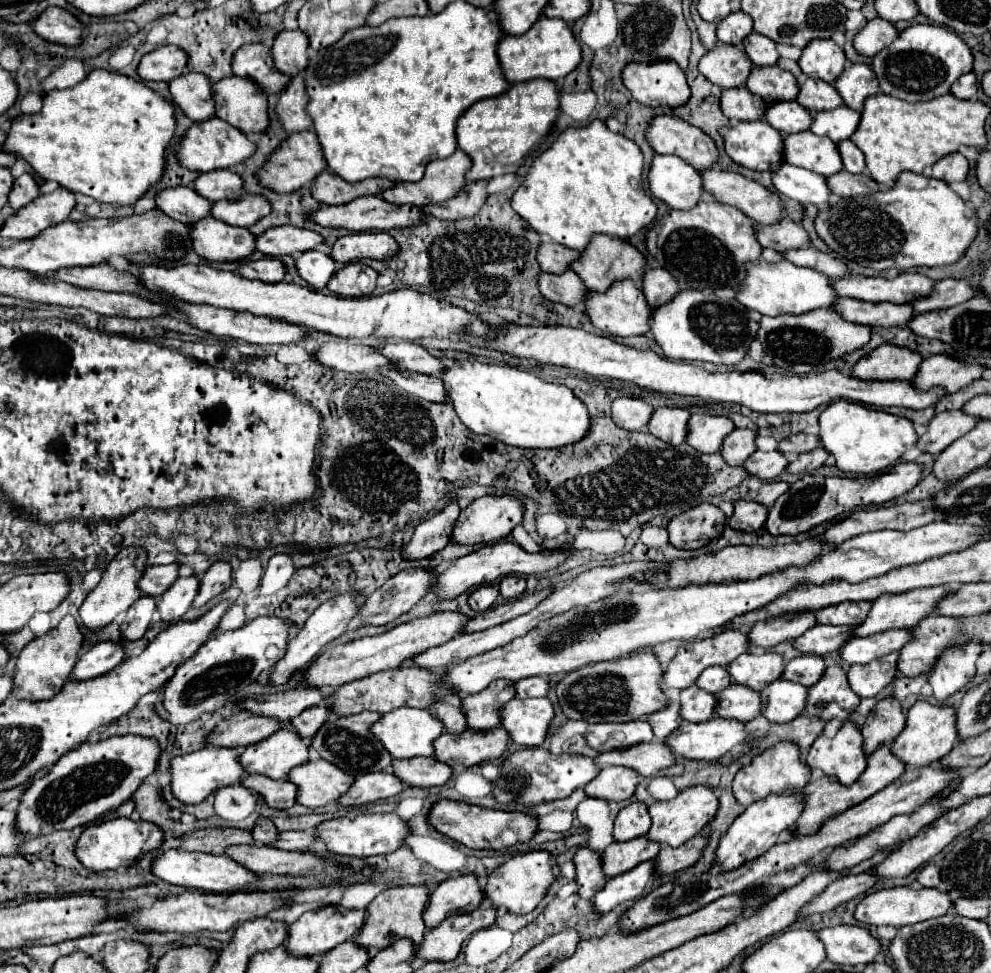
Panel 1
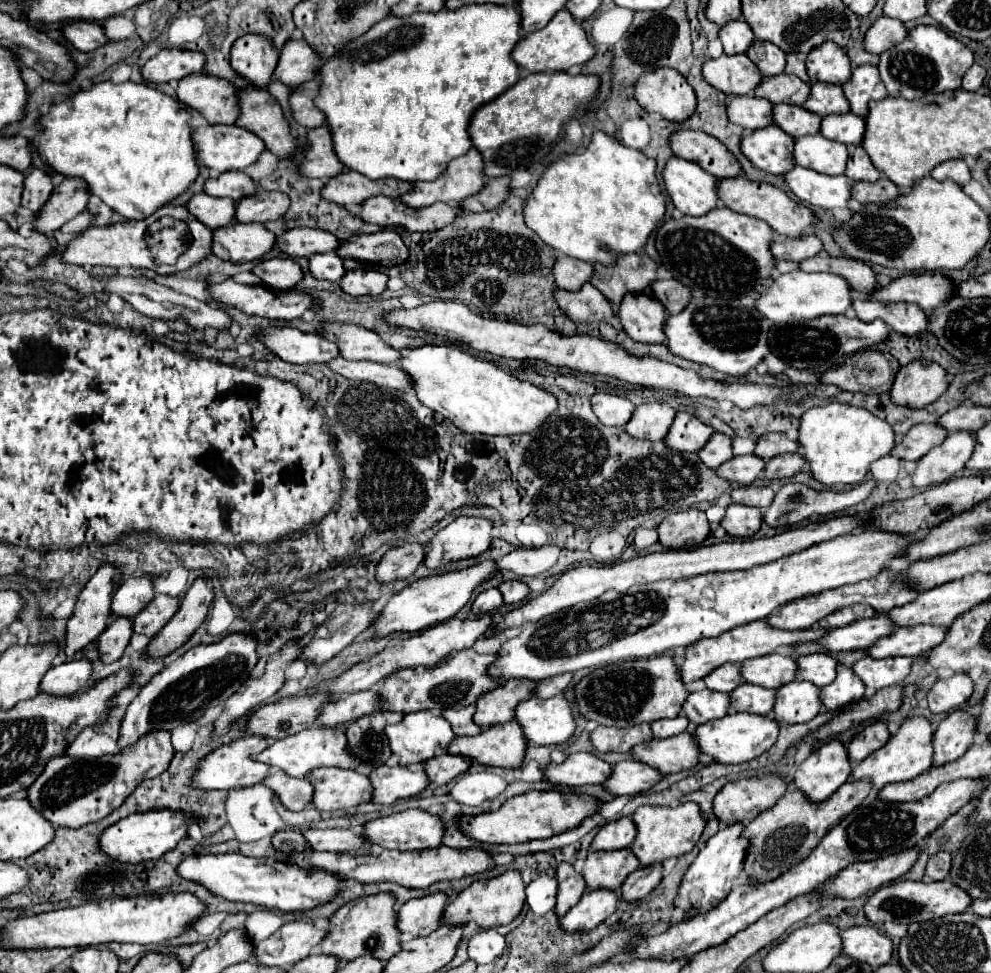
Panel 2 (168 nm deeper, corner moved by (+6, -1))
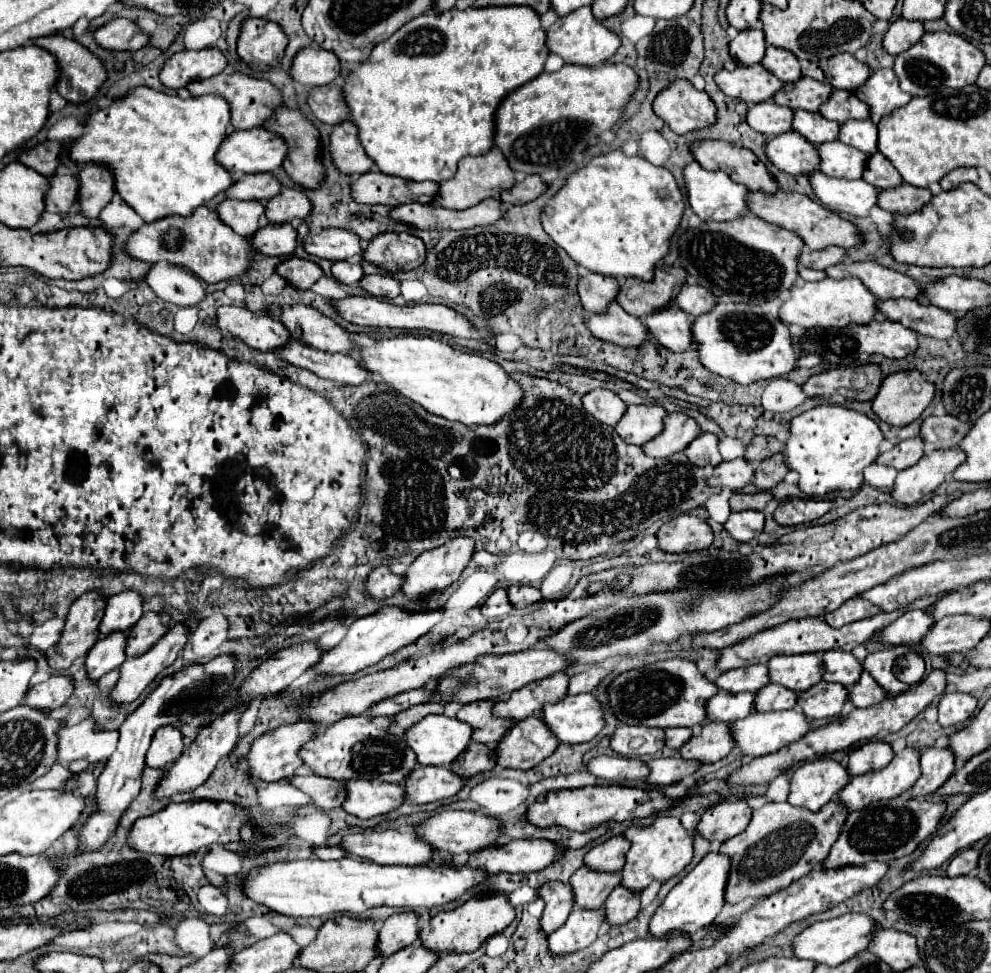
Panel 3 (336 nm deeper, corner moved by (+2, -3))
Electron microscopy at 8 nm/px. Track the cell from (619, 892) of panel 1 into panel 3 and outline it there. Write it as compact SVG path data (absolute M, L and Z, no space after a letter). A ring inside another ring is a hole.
M575 907L565 925L547 937L551 953L565 955L589 947L597 939L597 933L603 923L605 923L605 909L587 911L583 907Z

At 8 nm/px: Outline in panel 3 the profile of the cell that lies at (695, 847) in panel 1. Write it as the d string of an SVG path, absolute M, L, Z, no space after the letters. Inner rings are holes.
M615 887L613 893L607 897L605 903L605 915L607 915L607 923L609 925L623 925L631 919L637 917L641 901L639 901L639 893L629 891L627 887Z

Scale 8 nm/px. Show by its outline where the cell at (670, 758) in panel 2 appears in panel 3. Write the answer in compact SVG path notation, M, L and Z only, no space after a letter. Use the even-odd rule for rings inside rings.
M705 723L699 735L693 735L683 747L677 749L681 759L691 759L699 763L715 763L729 755L735 745L731 743L731 735L727 735L725 723Z

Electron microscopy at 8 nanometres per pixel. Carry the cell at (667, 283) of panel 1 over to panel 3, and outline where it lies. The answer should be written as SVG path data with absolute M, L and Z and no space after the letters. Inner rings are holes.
M685 283L685 285L681 287L681 291L677 293L675 303L677 303L685 313L689 313L689 315L693 315L693 317L711 311L711 305L715 305L713 295L711 295L707 289L699 287L699 285L687 285L687 283Z

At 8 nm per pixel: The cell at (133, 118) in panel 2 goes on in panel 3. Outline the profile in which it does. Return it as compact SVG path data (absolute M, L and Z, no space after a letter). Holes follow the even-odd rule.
M135 87L105 109L89 113L83 133L69 147L69 159L77 165L103 165L113 173L115 193L145 221L151 223L165 215L191 215L191 211L217 193L225 191L233 179L229 171L215 163L215 151L229 129L229 105L223 97L205 95L181 99L149 87Z

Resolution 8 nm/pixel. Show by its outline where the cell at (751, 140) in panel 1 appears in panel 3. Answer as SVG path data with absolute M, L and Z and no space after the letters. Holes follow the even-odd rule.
M787 131L765 143L767 159L781 171L799 175L811 173L819 165L819 155L815 155L815 145L807 143L799 133Z

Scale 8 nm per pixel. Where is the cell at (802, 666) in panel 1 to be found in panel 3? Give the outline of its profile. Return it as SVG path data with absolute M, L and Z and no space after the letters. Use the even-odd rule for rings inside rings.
M841 649L825 651L821 659L823 659L823 679L841 683L847 689L859 679L863 671L861 663L849 651L841 651Z

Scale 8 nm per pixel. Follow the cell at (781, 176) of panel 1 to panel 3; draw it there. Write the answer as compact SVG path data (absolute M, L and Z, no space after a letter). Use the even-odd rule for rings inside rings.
M815 171L809 175L809 183L821 205L829 207L833 213L867 217L869 209L877 201L877 189L863 179L835 179Z

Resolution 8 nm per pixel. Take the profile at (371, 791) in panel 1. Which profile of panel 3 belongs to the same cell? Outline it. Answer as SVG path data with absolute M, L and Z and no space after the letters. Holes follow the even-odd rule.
M417 765L401 783L407 791L405 799L411 803L431 803L453 797L461 789L463 779L447 767Z

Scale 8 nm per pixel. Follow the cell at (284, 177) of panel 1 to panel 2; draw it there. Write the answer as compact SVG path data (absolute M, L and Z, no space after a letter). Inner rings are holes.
M327 125L311 129L307 133L307 141L309 141L307 159L301 165L303 175L317 179L331 179L345 171L343 165L339 165L339 159L335 157L331 131L327 129Z

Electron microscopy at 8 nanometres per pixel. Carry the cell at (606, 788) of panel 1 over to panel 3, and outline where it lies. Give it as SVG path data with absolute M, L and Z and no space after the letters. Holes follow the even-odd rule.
M677 755L667 757L667 759L651 759L651 761L647 761L649 775L645 777L645 783L649 787L663 787L663 785L679 781L687 775L693 775L699 765L701 763L685 761L685 759L679 759Z

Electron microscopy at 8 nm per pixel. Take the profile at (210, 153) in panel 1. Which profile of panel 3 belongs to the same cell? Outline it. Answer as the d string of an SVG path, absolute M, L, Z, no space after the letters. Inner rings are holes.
M263 127L229 133L215 155L221 167L231 173L265 173L281 167L287 153L287 145L279 135L265 131Z

